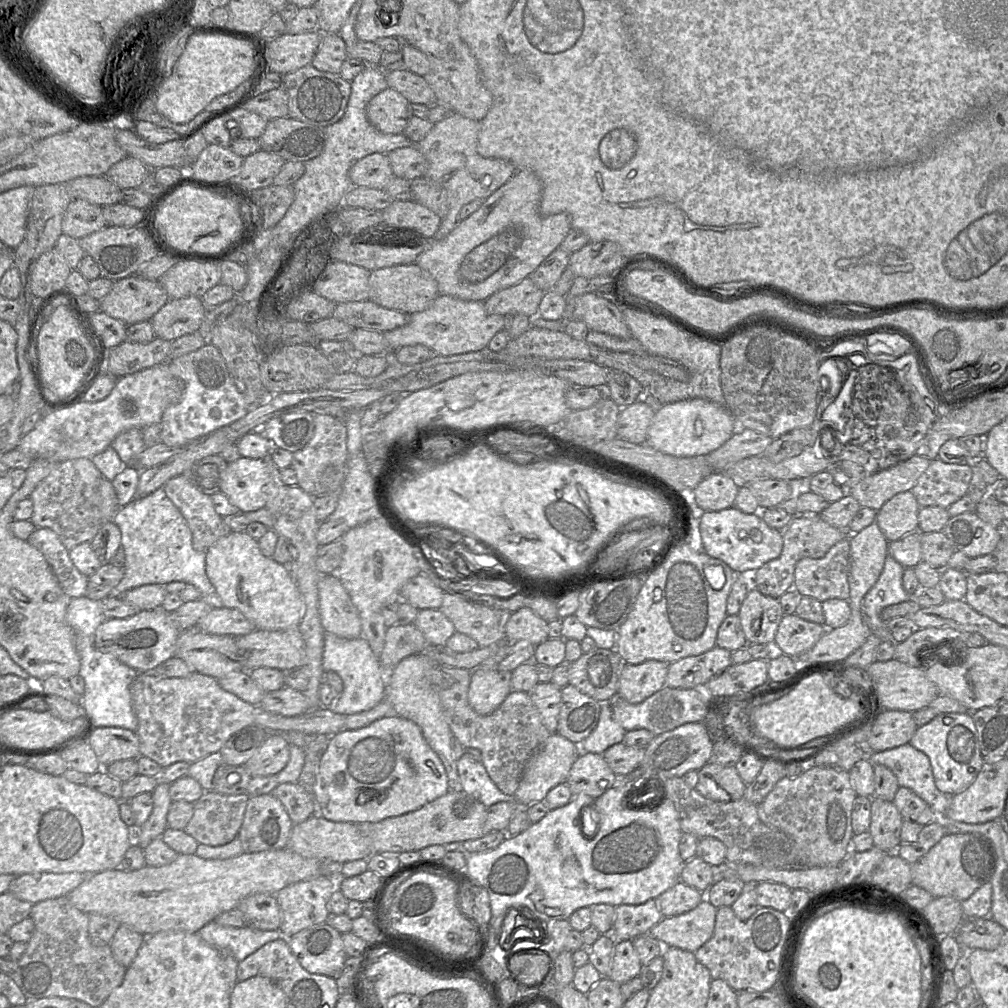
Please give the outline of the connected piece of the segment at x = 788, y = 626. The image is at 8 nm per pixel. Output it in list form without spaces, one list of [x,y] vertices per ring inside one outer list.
[[[795,614],[783,615],[774,638],[774,650],[791,658],[801,657],[825,631],[824,625],[806,621]]]

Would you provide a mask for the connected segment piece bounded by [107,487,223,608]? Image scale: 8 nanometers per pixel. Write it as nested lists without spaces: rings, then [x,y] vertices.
[[[163,487],[140,499],[133,499],[120,507],[113,522],[121,531],[121,545],[125,551],[124,577],[107,598],[118,598],[130,589],[143,585],[166,585],[179,581],[194,585],[213,608],[223,604],[206,574],[206,552],[197,551],[192,544],[191,530],[180,510],[166,495]]]

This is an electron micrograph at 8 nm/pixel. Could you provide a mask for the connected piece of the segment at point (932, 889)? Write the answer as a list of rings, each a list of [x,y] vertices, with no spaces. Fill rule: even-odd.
[[[979,833],[947,834],[911,864],[912,884],[928,891],[933,897],[948,896],[964,901],[991,881],[996,862],[995,848],[986,836]]]

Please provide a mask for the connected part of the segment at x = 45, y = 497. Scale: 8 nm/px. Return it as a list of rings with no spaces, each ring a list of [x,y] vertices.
[[[77,458],[57,463],[29,498],[33,503],[30,521],[36,528],[50,528],[70,551],[83,542],[91,542],[101,526],[99,485],[102,474],[92,459]]]

